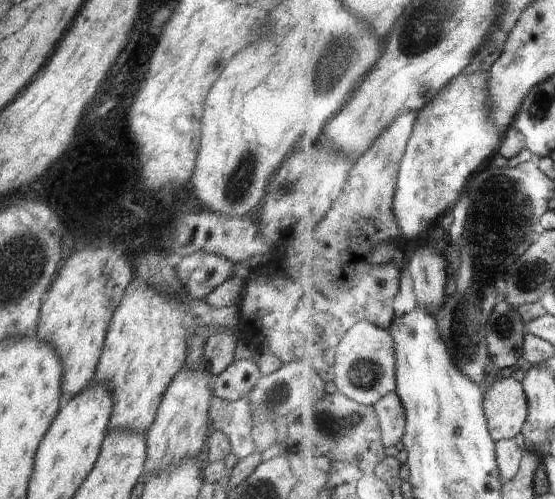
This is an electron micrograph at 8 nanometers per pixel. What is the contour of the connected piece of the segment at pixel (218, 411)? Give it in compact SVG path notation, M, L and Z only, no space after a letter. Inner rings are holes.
M217 396L210 400L210 430L221 431L228 438L231 452L239 459L256 452L252 439L255 419L251 416L248 396L226 401Z

